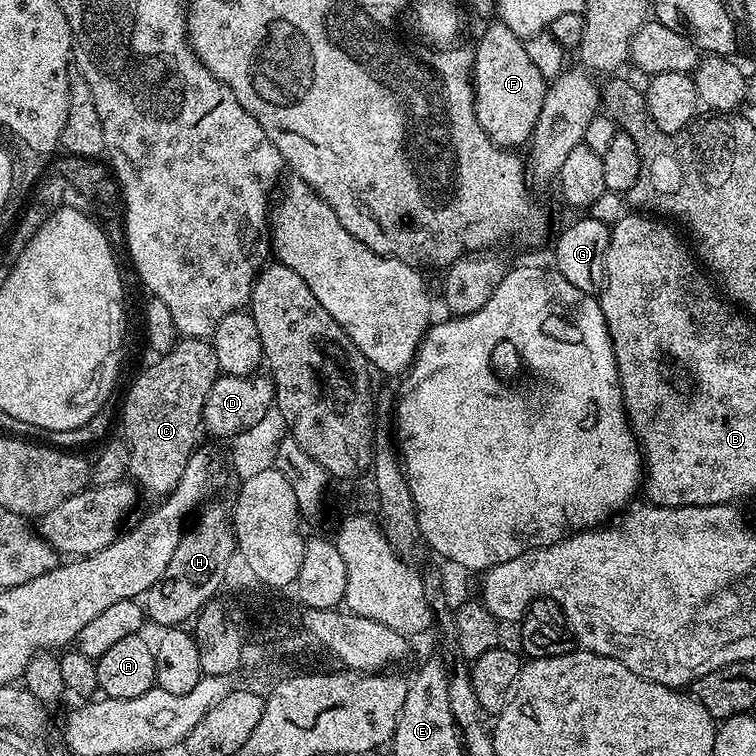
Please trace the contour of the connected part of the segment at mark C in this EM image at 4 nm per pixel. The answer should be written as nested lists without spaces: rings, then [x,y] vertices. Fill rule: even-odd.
[[[198,336],[177,339],[170,352],[165,352],[133,382],[124,396],[124,433],[123,439],[128,446],[128,470],[131,479],[141,489],[153,492],[156,498],[168,496],[178,486],[182,470],[192,453],[197,451],[196,435],[202,432],[202,417],[206,394],[214,386],[217,376],[221,375],[216,351],[207,339]]]

